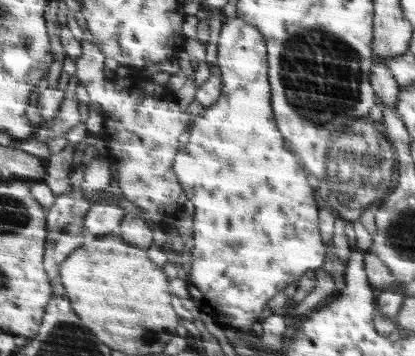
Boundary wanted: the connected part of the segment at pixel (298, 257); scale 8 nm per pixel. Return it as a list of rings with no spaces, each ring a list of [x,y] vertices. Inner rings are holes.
[[[223,18],[220,37],[218,38],[218,60],[217,66],[221,72],[222,92],[217,101],[204,112],[194,119],[194,124],[190,127],[189,134],[184,141],[181,154],[178,154],[173,165],[177,178],[189,195],[190,202],[194,204],[193,215],[193,238],[194,248],[190,251],[189,256],[192,258],[194,266],[188,274],[187,288],[190,293],[190,300],[194,302],[196,308],[208,316],[212,316],[217,324],[226,324],[236,330],[250,330],[250,326],[258,320],[260,312],[264,310],[266,302],[282,292],[286,286],[292,282],[300,280],[306,270],[314,272],[314,268],[320,268],[326,256],[326,248],[322,246],[322,239],[318,232],[318,206],[314,202],[314,190],[308,184],[306,172],[300,168],[298,158],[284,148],[284,140],[280,136],[280,128],[275,122],[275,116],[272,106],[272,88],[269,84],[269,63],[266,42],[264,36],[254,27],[244,22],[244,20]]]

